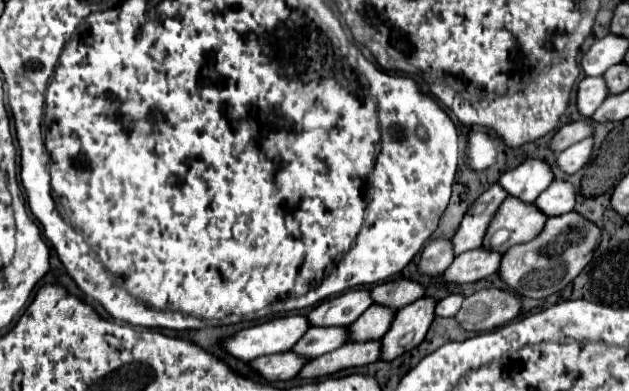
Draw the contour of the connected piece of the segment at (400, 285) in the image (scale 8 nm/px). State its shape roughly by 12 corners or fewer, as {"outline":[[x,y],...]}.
{"outline":[[390,280],[370,290],[378,306],[400,310],[422,298],[412,280]]}

